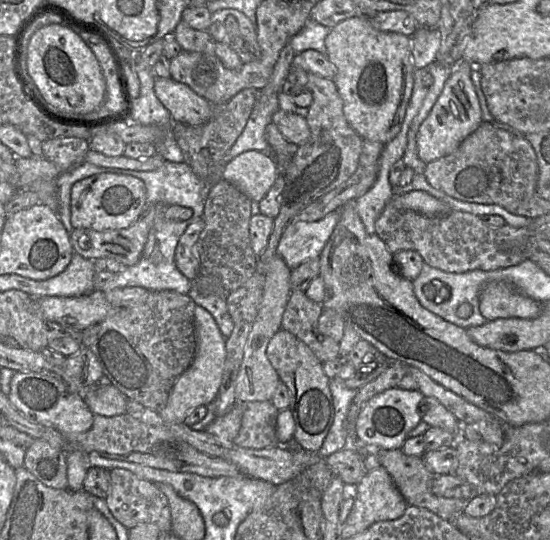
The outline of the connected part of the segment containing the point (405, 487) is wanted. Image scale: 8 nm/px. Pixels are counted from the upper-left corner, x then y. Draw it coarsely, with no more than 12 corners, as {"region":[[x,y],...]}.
{"region":[[370,447],[409,506],[452,522],[469,503],[435,495],[422,456]]}

